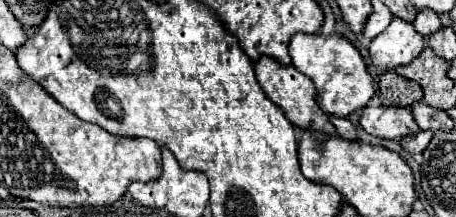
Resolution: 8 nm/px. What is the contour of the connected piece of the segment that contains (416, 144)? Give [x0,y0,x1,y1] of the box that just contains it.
[401,130,433,154]

